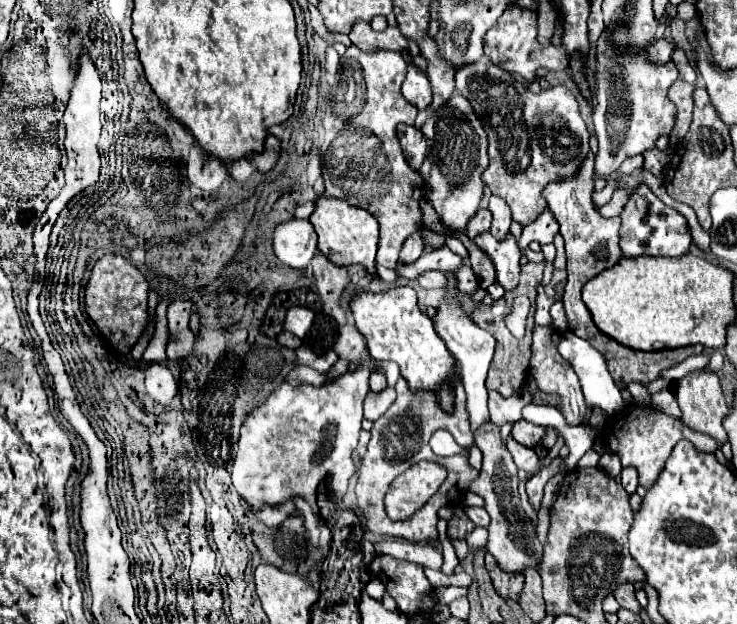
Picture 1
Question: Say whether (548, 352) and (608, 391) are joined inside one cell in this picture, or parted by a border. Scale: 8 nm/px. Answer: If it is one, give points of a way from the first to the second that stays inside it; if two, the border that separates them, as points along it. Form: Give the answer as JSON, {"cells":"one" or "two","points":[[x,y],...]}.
{"cells":"two","points":[[563,333],[562,341],[558,346],[559,353],[570,362],[574,372],[578,375],[586,404],[591,409]]}

